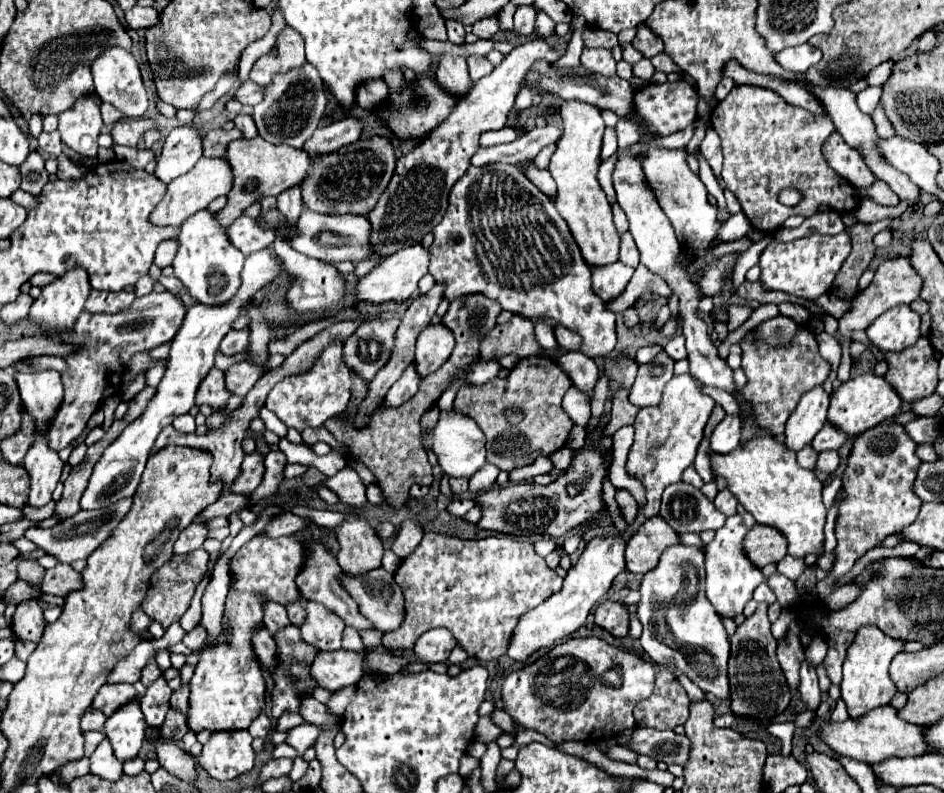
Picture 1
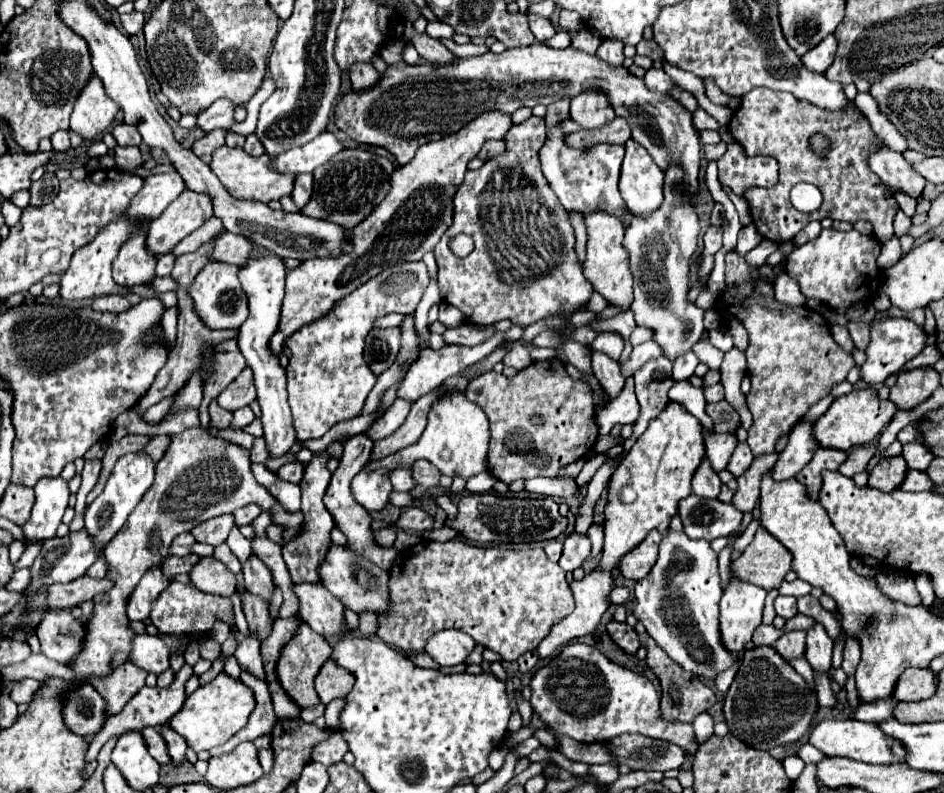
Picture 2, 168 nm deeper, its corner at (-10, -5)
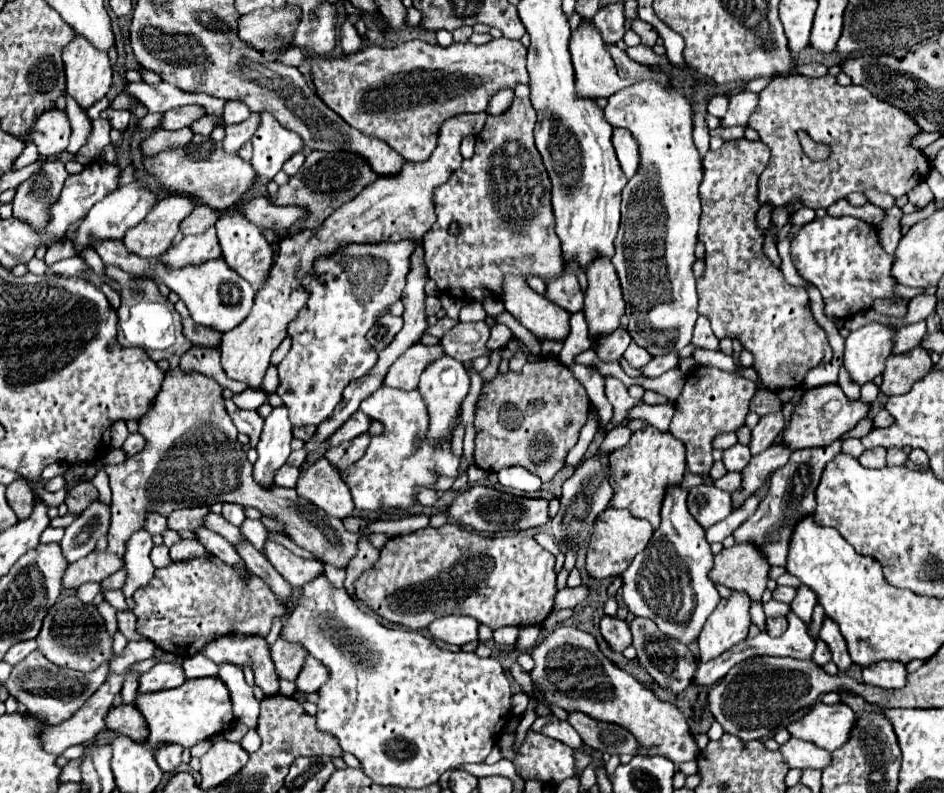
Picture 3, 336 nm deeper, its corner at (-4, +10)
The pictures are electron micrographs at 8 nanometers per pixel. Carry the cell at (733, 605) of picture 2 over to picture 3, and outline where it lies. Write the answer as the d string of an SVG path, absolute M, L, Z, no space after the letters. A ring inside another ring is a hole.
M732 590L730 598L720 600L716 610L708 616L698 638L698 652L702 662L730 650L748 636L750 604L750 596L738 590Z

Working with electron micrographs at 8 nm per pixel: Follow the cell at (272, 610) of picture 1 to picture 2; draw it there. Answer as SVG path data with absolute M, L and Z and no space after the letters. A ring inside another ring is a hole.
M254 551L250 553L248 561L242 565L242 573L244 573L244 581L246 581L246 589L252 595L260 595L266 601L270 601L272 593L274 593L274 583L272 583L272 573L270 569L254 555Z

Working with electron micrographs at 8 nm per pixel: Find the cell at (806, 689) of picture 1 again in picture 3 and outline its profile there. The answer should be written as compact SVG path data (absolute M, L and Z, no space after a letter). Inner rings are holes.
M802 584L802 586L798 588L798 594L796 594L794 602L792 602L792 610L796 612L796 616L798 616L806 626L810 626L810 622L812 622L812 610L814 610L814 606L816 606L816 594Z

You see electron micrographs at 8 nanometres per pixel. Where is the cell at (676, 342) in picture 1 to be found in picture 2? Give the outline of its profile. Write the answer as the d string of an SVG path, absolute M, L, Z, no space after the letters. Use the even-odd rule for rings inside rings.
M690 351L690 353L684 353L680 355L676 361L674 361L674 369L672 369L672 379L674 381L684 381L684 379L690 379L694 375L694 369L698 365L698 357Z

